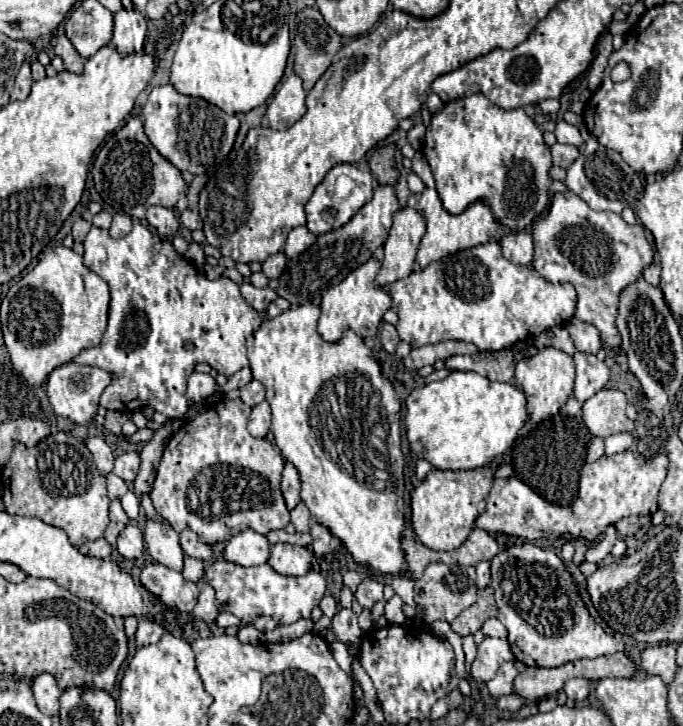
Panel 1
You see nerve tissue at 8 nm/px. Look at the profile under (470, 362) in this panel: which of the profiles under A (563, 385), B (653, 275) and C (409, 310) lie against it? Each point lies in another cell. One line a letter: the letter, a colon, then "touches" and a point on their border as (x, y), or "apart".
A: touches (513, 372)
B: apart
C: touches (495, 351)

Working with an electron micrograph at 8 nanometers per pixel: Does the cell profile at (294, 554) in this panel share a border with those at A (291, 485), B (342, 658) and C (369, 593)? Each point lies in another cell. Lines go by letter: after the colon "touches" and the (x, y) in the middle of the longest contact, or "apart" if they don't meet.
A: apart
B: apart
C: apart

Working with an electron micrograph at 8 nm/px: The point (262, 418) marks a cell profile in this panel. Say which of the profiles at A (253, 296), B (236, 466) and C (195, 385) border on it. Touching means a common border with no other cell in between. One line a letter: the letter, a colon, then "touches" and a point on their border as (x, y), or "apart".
A: apart
B: touches (249, 430)
C: apart

